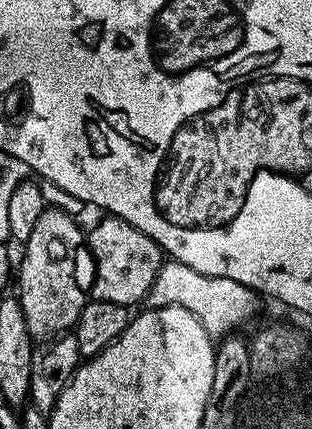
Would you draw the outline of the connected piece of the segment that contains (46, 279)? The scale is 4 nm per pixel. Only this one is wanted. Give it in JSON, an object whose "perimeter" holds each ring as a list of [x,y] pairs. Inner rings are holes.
{"perimeter":[[[49,206],[41,214],[41,218],[37,218],[36,224],[33,226],[33,234],[29,234],[29,238],[22,245],[23,257],[17,260],[17,284],[19,280],[19,292],[17,291],[17,299],[21,310],[25,310],[25,326],[29,330],[32,341],[50,342],[56,336],[62,336],[70,333],[74,329],[77,318],[81,314],[81,310],[87,305],[89,299],[88,293],[79,285],[79,280],[75,277],[75,255],[78,254],[79,248],[84,247],[85,232],[79,229],[79,224],[67,212],[55,206]]]}

